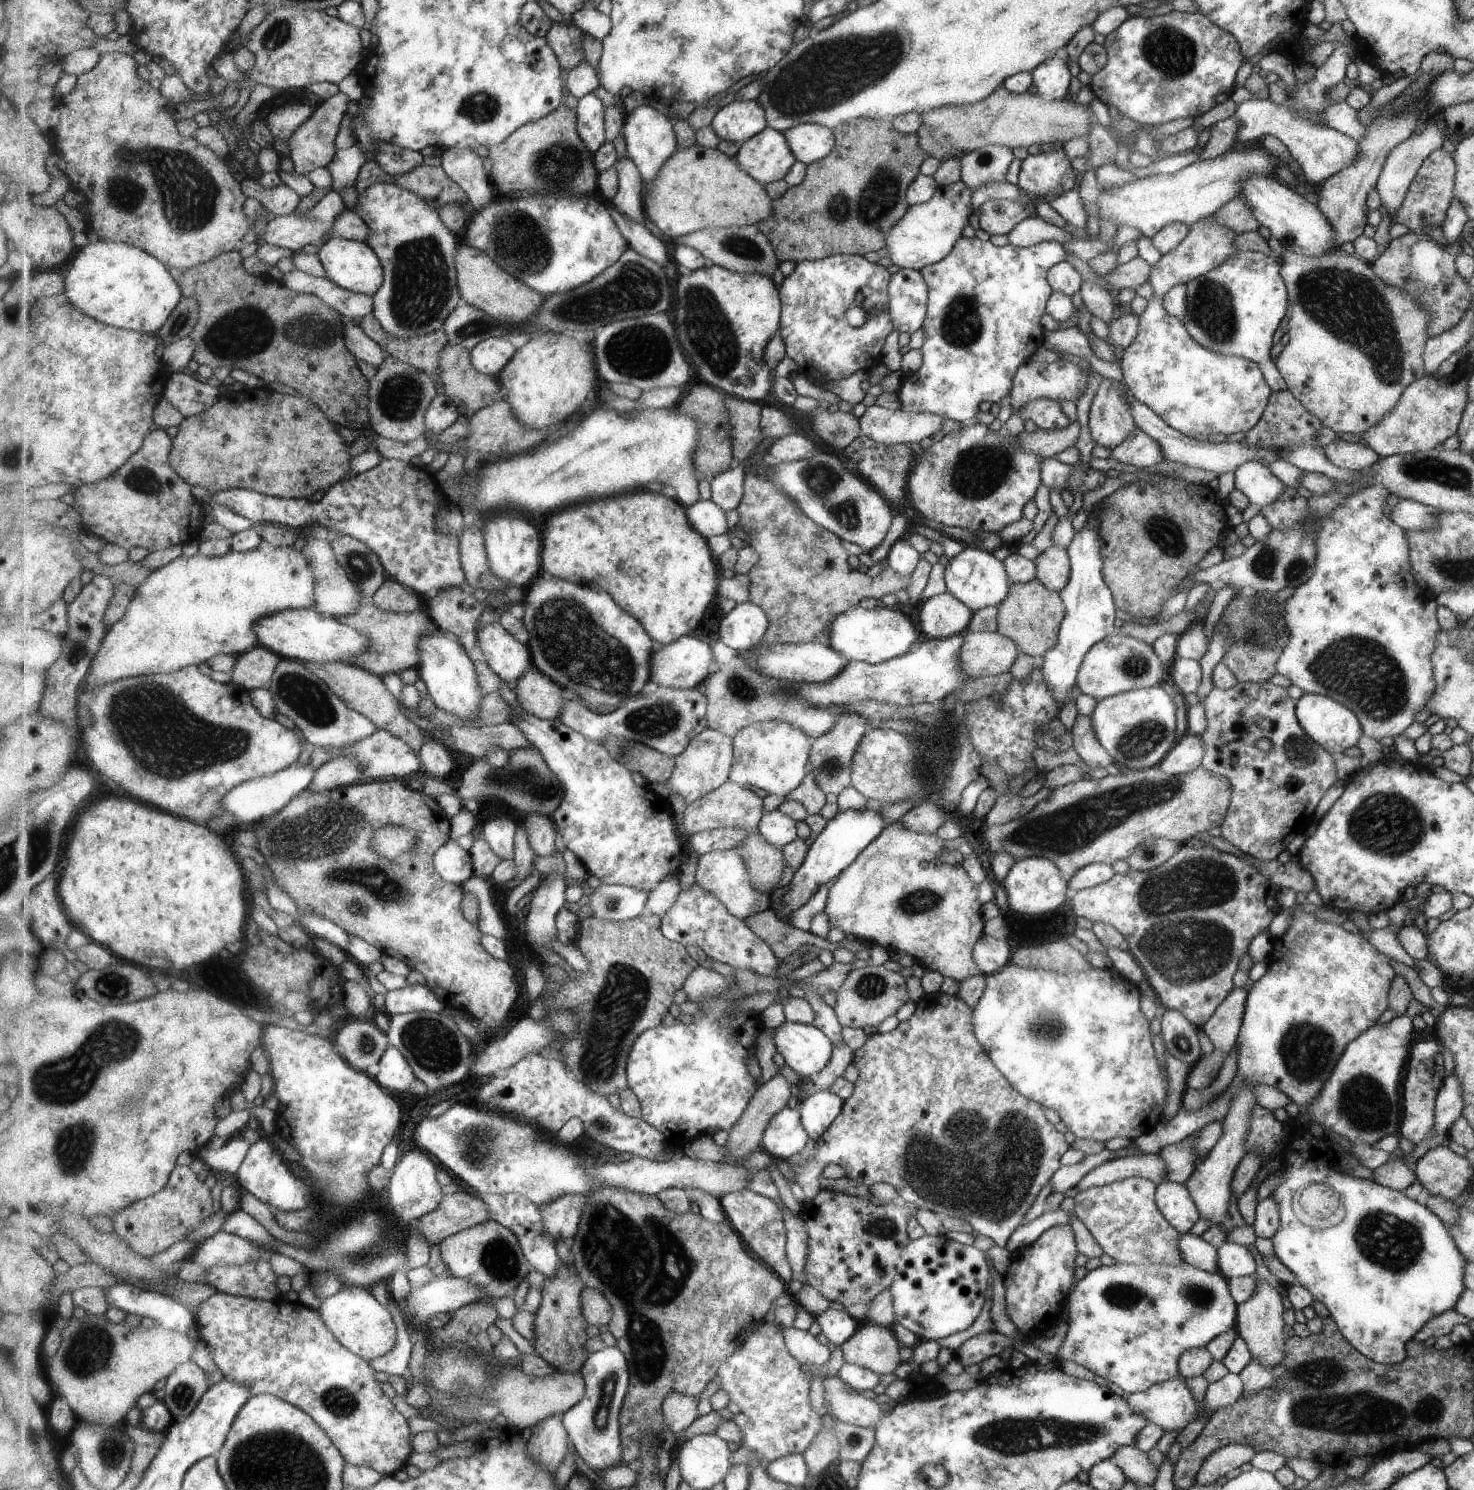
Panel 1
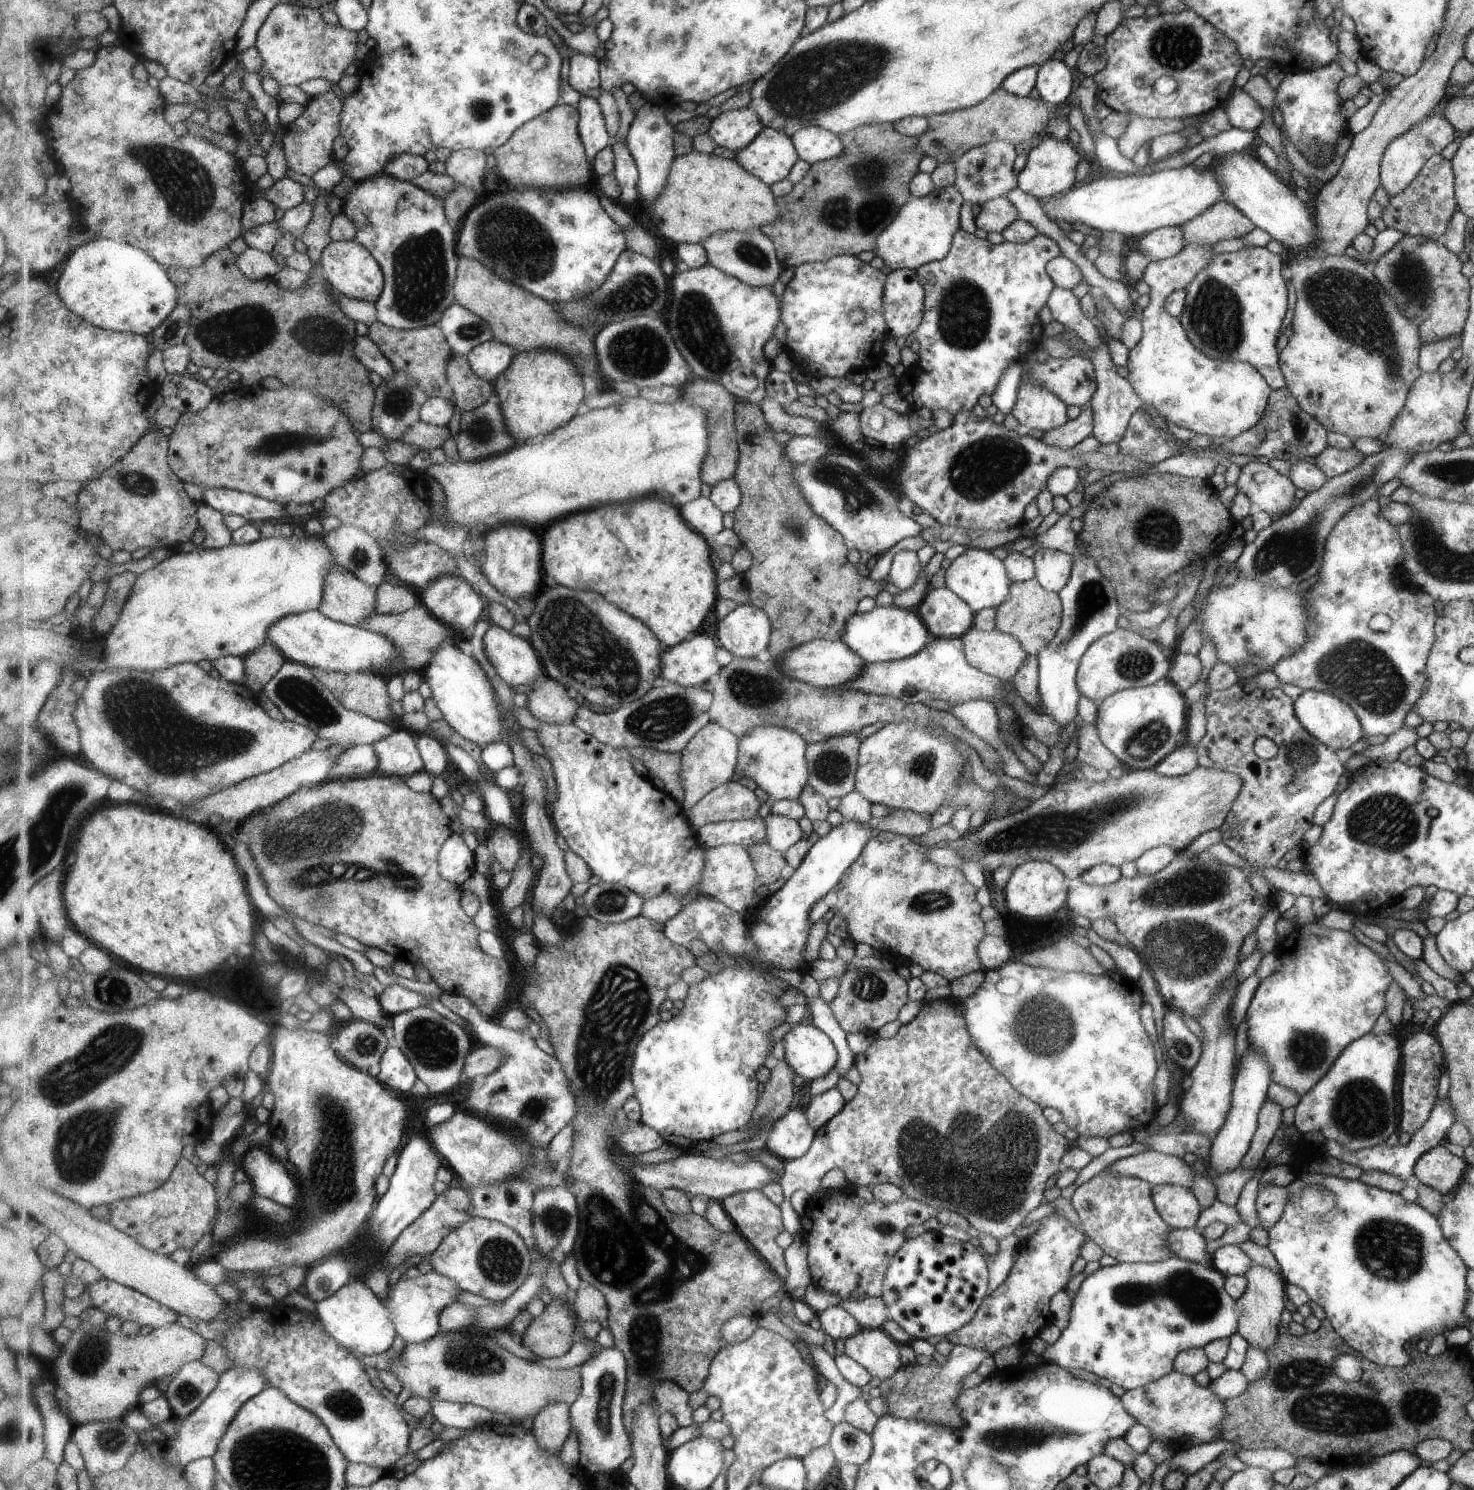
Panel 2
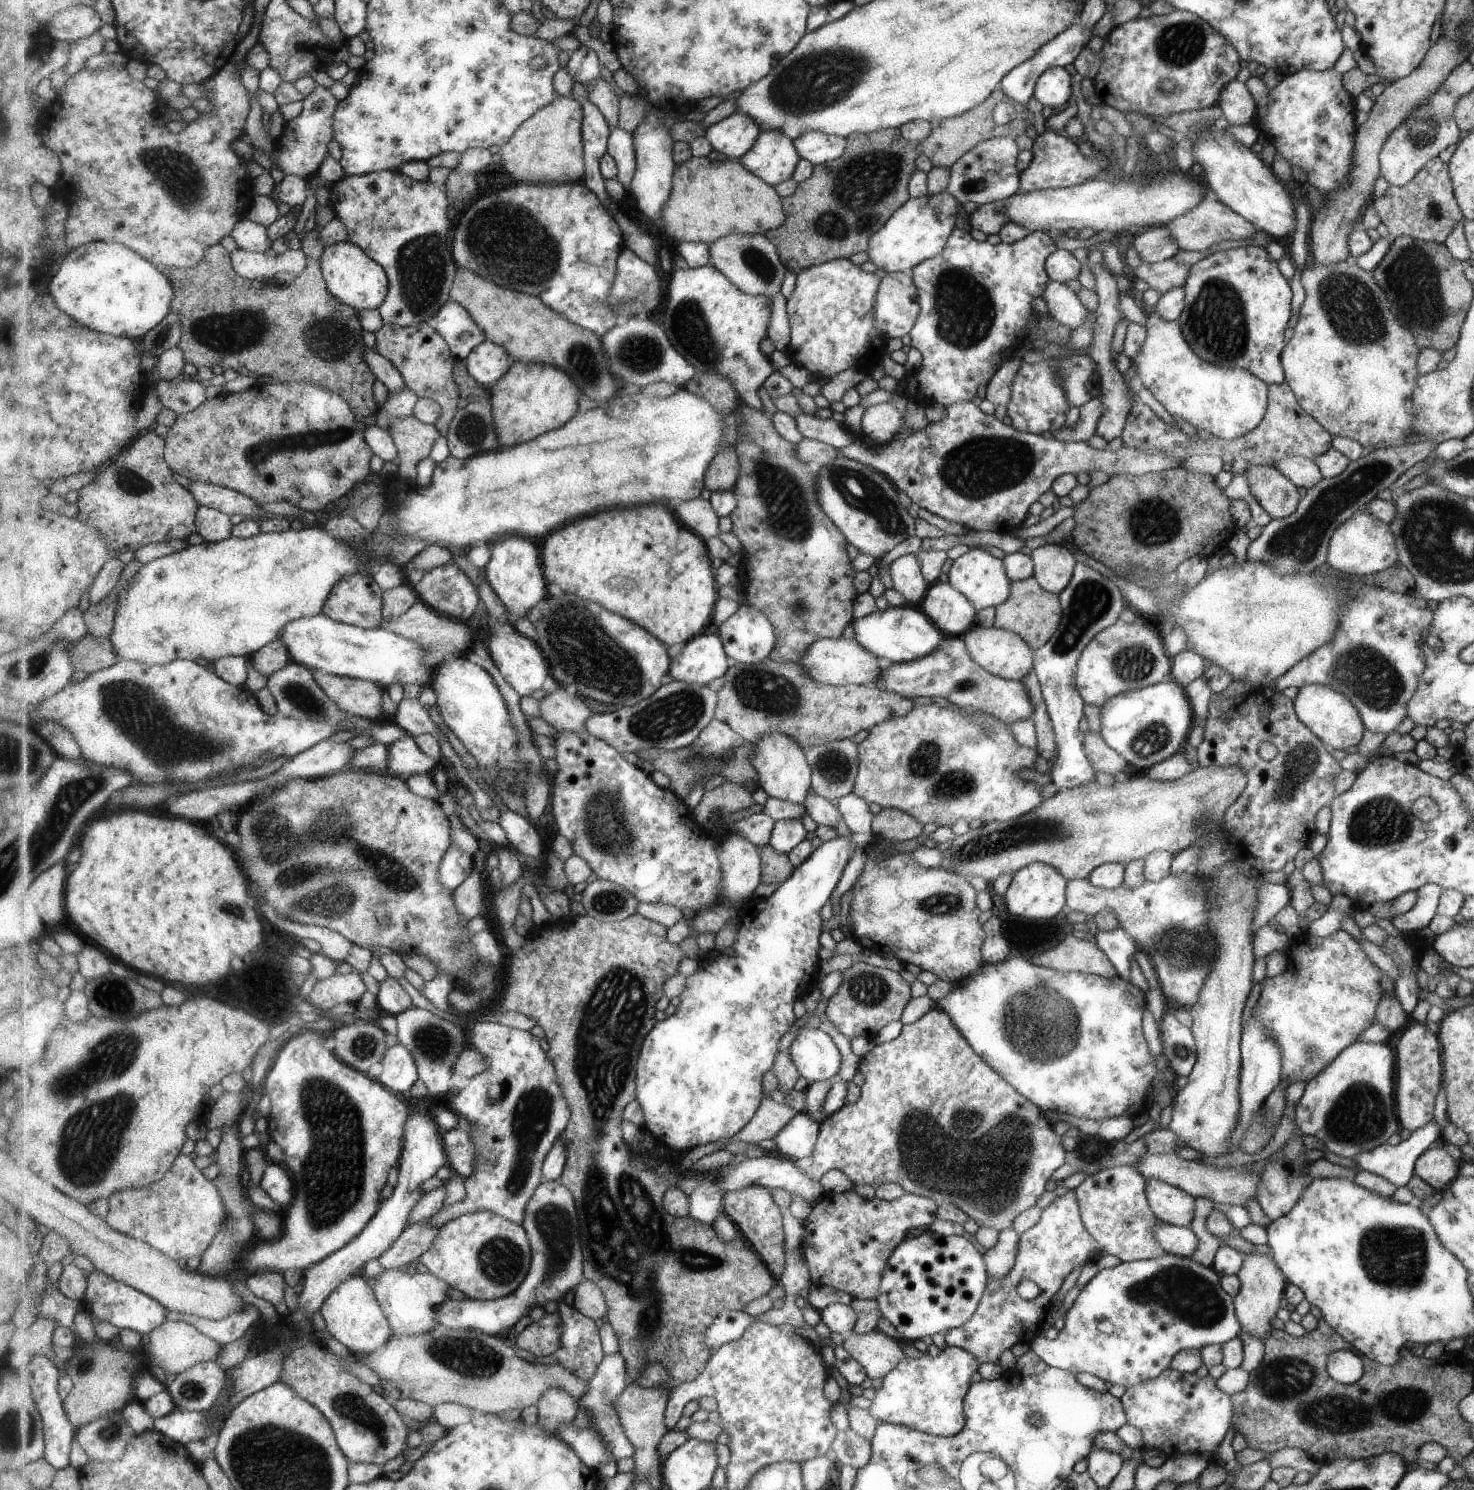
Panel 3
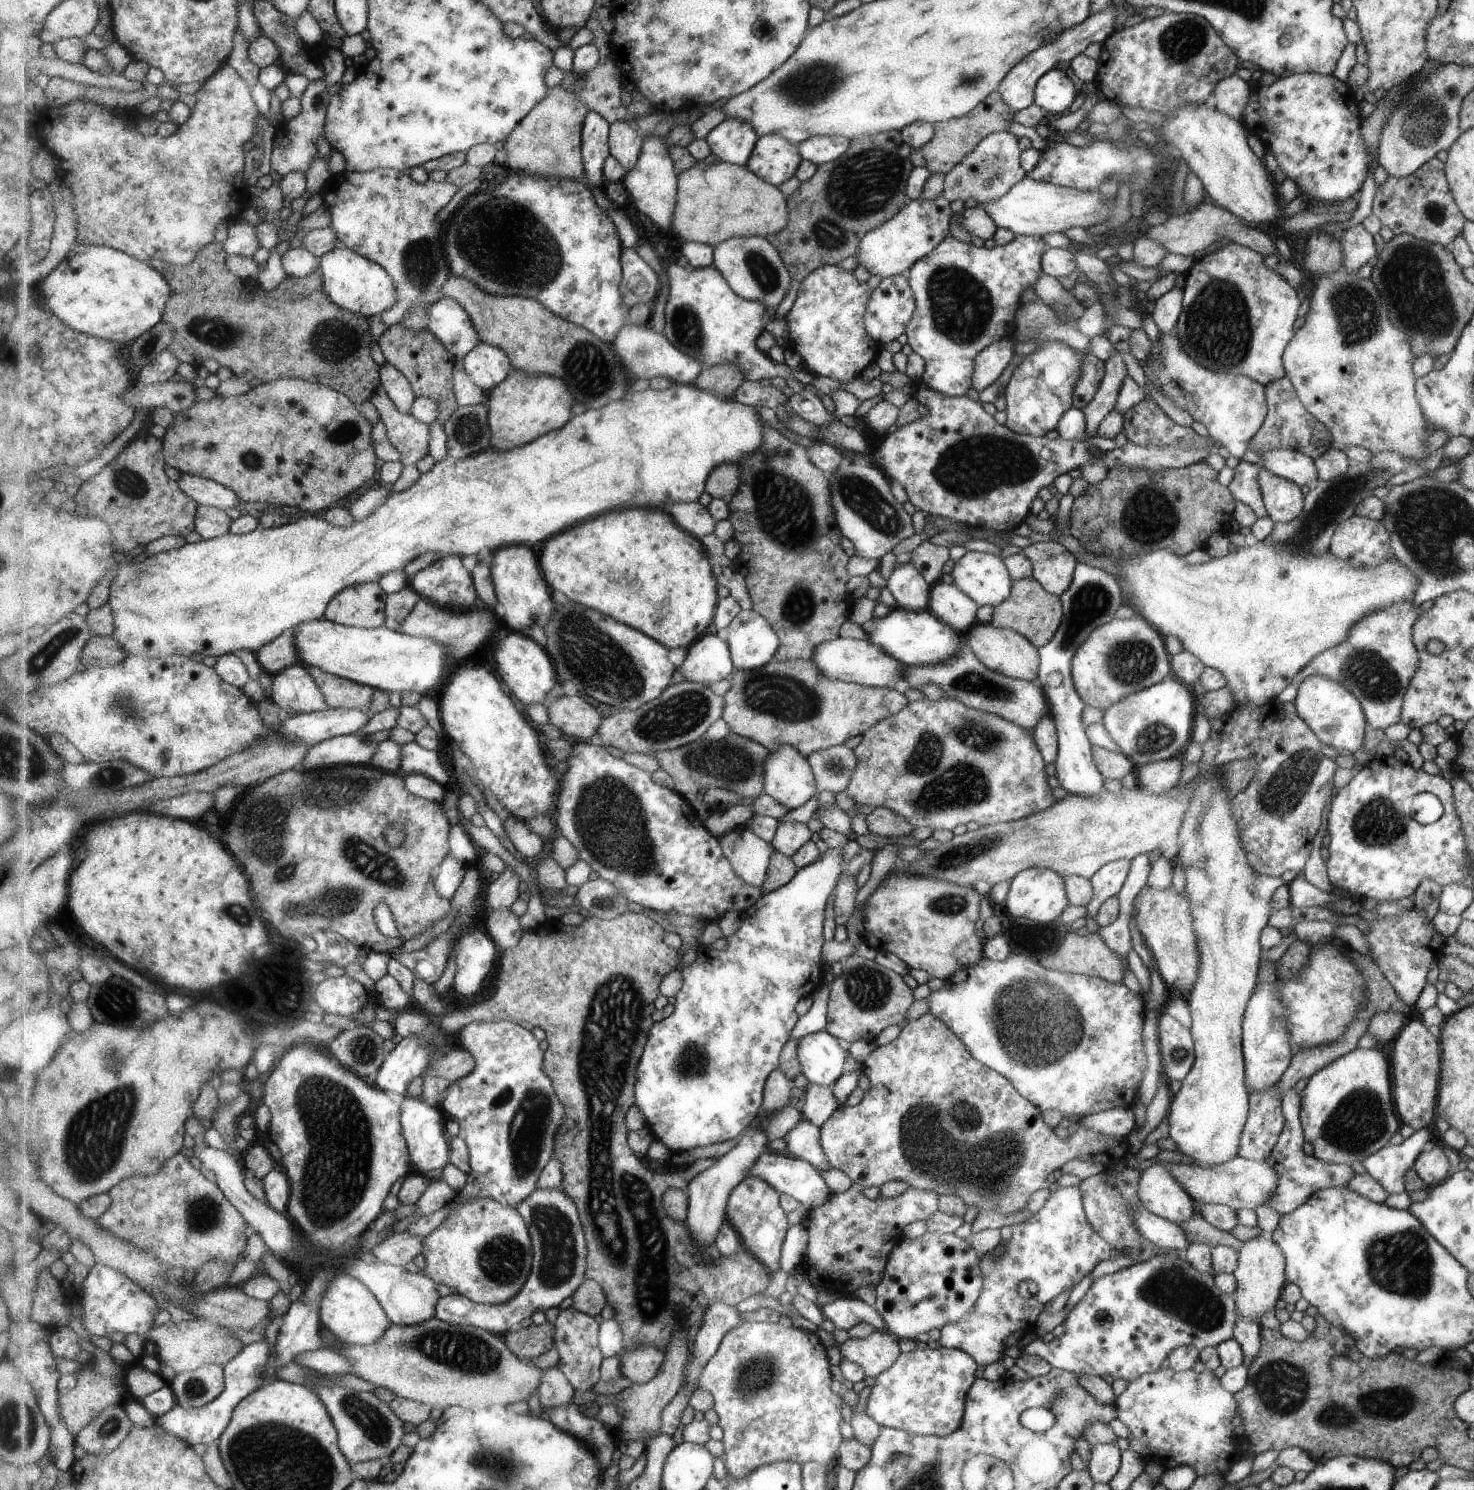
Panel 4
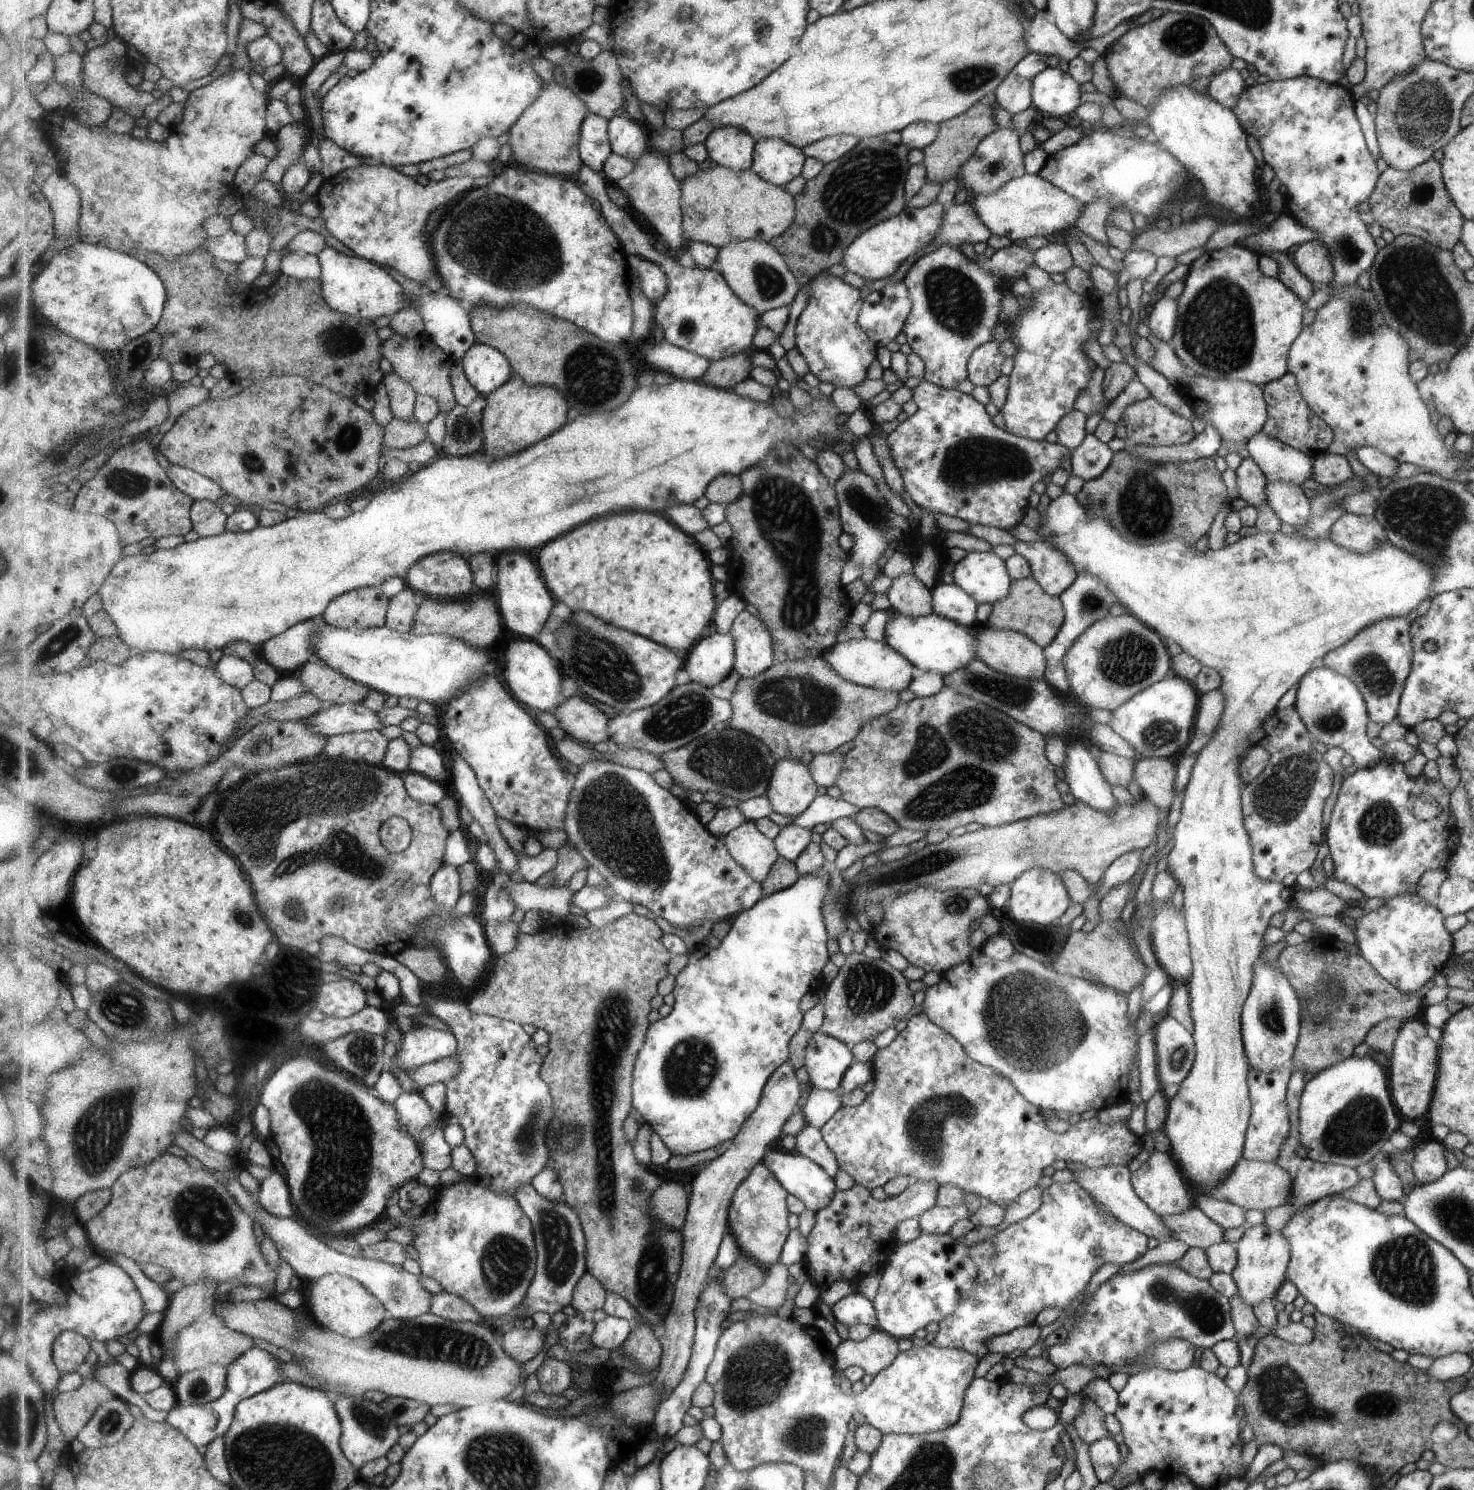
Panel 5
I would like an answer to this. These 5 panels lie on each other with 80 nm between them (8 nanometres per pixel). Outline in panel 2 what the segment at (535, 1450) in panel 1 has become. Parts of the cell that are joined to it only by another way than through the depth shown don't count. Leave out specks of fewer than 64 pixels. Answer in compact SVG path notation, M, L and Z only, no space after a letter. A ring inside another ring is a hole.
M557 1402L549 1404L543 1411L535 1416L532 1428L543 1448L547 1452L561 1452L563 1444L571 1436L571 1418L569 1418L569 1404Z

